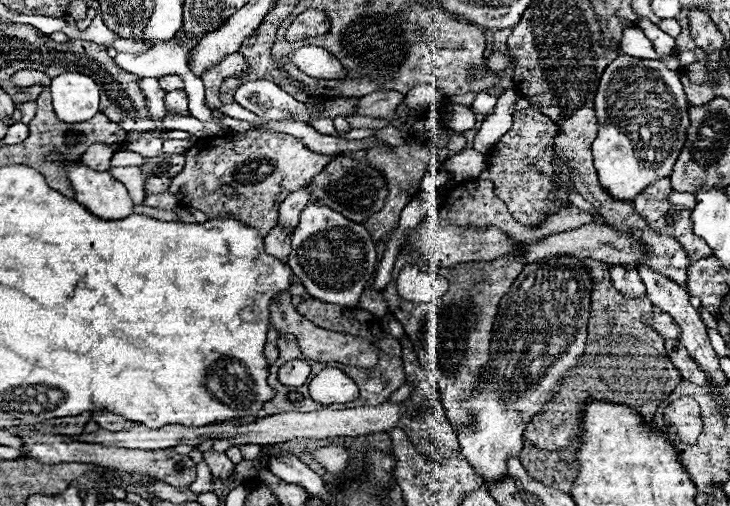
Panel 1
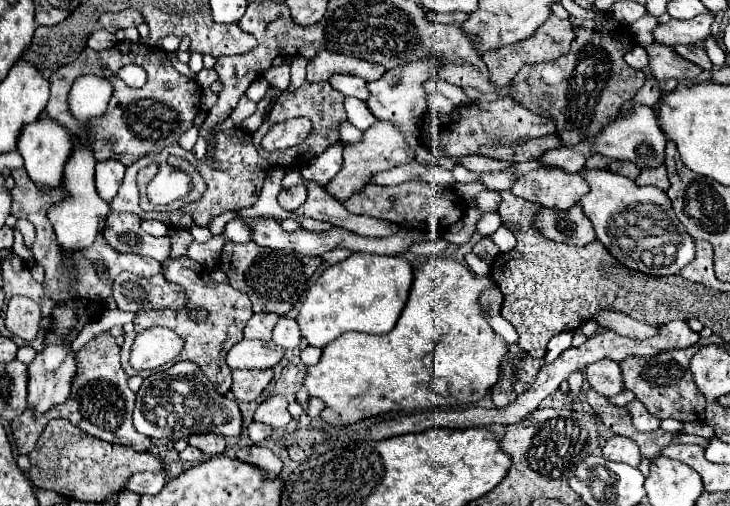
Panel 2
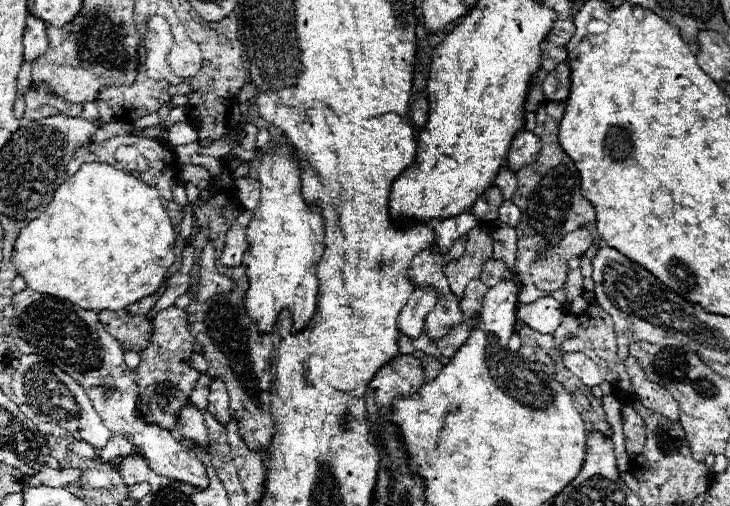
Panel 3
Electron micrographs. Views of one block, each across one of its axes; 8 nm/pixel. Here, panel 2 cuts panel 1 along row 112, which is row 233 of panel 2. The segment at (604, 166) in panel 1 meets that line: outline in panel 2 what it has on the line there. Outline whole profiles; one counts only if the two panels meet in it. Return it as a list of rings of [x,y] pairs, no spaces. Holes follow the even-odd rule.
[[[586,170],[582,176],[590,184],[590,192],[580,200],[584,214],[592,220],[596,238],[620,264],[650,276],[672,276],[694,260],[694,238],[676,218],[666,192],[654,186],[640,188],[608,170]]]

